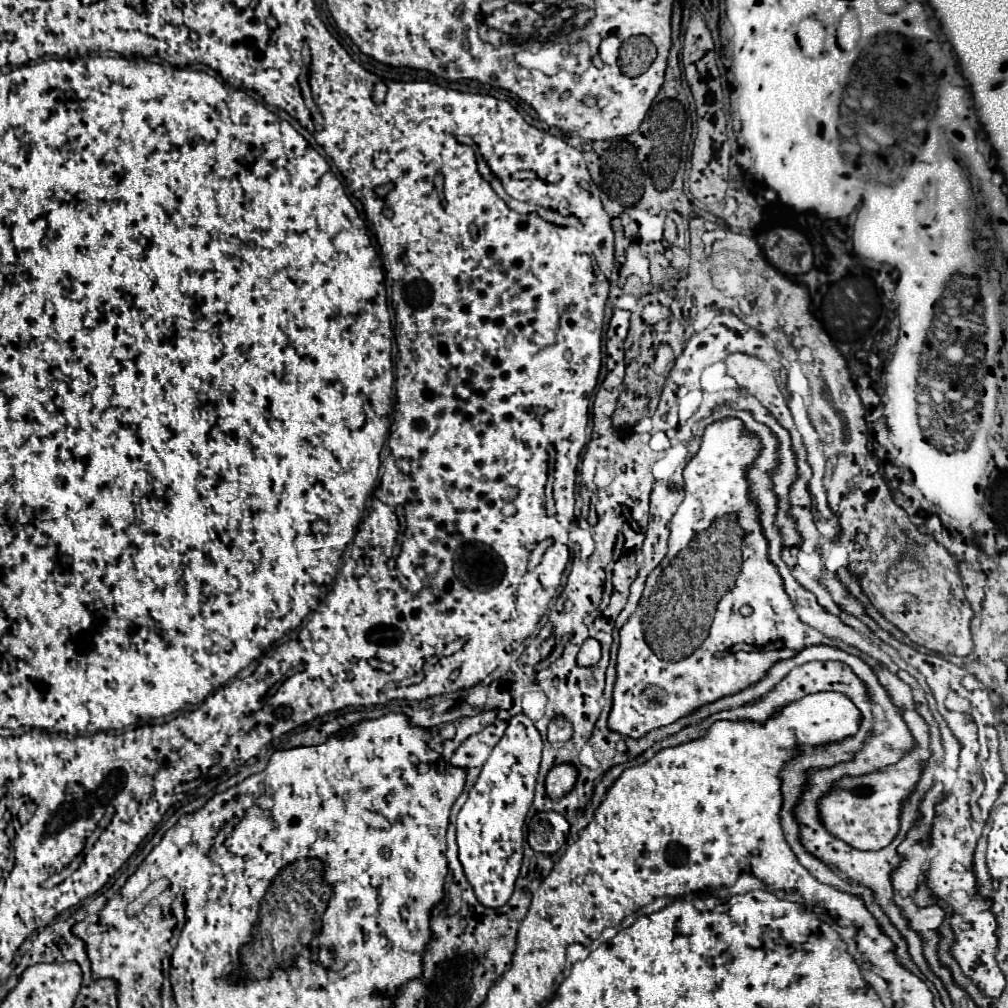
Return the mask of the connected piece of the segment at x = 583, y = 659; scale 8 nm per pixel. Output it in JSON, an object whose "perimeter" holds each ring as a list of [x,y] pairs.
{"perimeter":[[[587,639],[577,655],[577,663],[583,667],[593,667],[597,665],[601,659],[601,645],[595,639]]]}

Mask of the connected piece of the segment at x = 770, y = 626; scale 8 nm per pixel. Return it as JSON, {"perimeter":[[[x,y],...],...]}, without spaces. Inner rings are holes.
{"perimeter":[[[737,417],[711,423],[699,453],[683,471],[685,499],[671,519],[669,551],[647,577],[639,601],[639,605],[647,601],[643,629],[639,609],[621,627],[617,683],[609,713],[611,731],[639,739],[705,703],[757,683],[775,661],[789,659],[807,645],[835,645],[847,653],[855,651],[799,619],[783,579],[769,559],[769,541],[759,523],[761,511],[749,495],[747,471],[761,451],[761,439],[743,431],[745,425]],[[743,605],[749,605],[749,613],[741,613]],[[687,617],[693,619],[691,625]]]}

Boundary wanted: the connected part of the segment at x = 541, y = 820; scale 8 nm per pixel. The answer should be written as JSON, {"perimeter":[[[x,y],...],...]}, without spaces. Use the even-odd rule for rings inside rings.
{"perimeter":[[[557,811],[535,813],[529,823],[527,841],[533,851],[551,855],[565,843],[567,833],[569,833],[569,823]]]}

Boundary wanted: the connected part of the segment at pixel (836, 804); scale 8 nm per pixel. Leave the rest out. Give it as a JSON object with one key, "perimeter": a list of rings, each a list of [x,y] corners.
{"perimeter":[[[917,747],[889,769],[879,769],[863,777],[843,777],[833,791],[821,799],[821,819],[829,833],[861,851],[879,851],[893,843],[901,825],[901,803],[915,791],[925,763],[917,761]]]}

